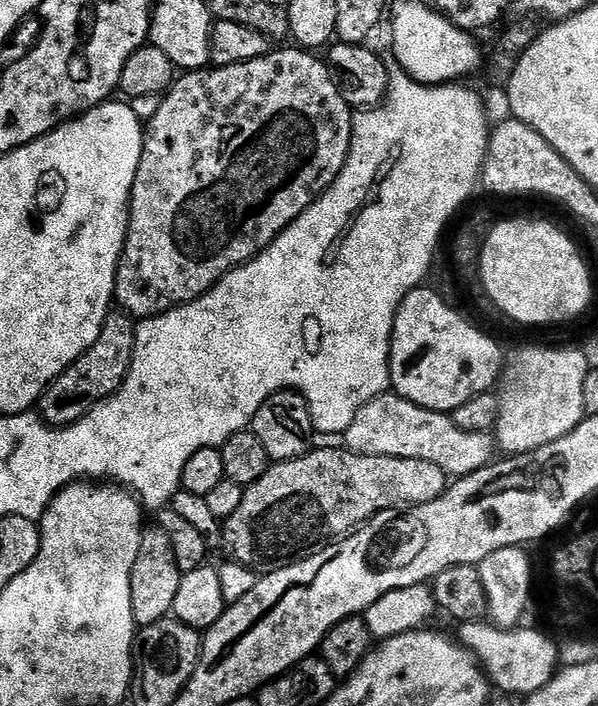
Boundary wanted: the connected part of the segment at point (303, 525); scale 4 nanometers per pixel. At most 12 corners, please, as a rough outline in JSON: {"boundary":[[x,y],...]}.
{"boundary":[[316,446],[223,521],[227,555],[285,568],[379,512],[434,502],[434,462]]}

